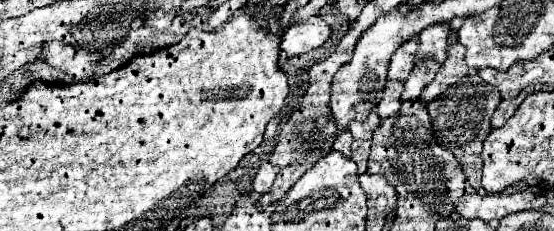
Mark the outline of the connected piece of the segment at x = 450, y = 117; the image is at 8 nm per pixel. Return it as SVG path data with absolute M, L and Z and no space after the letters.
M479 75L463 77L463 81L457 81L451 85L443 95L433 99L427 105L435 137L443 149L449 149L467 177L467 181L477 191L481 189L483 163L480 157L483 139L491 133L491 117L499 105L501 97L499 91L493 87L487 87L485 81L481 81Z

